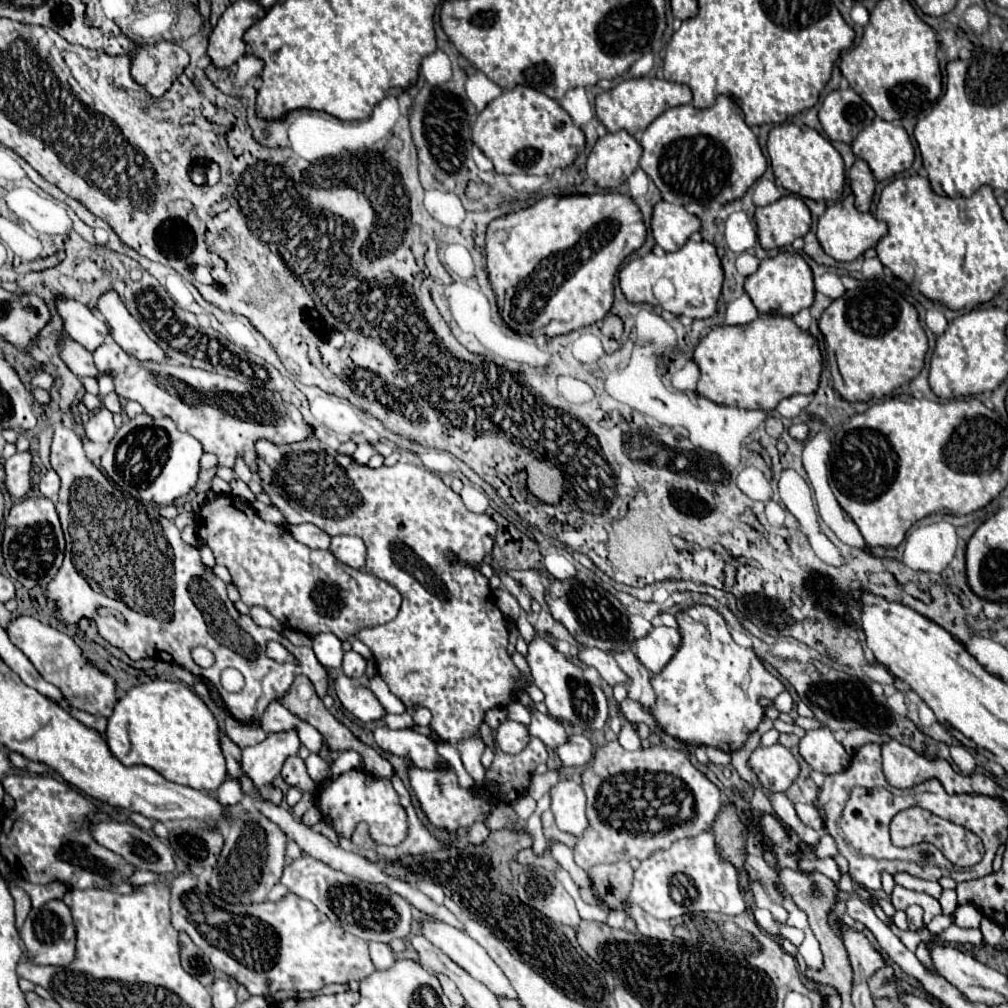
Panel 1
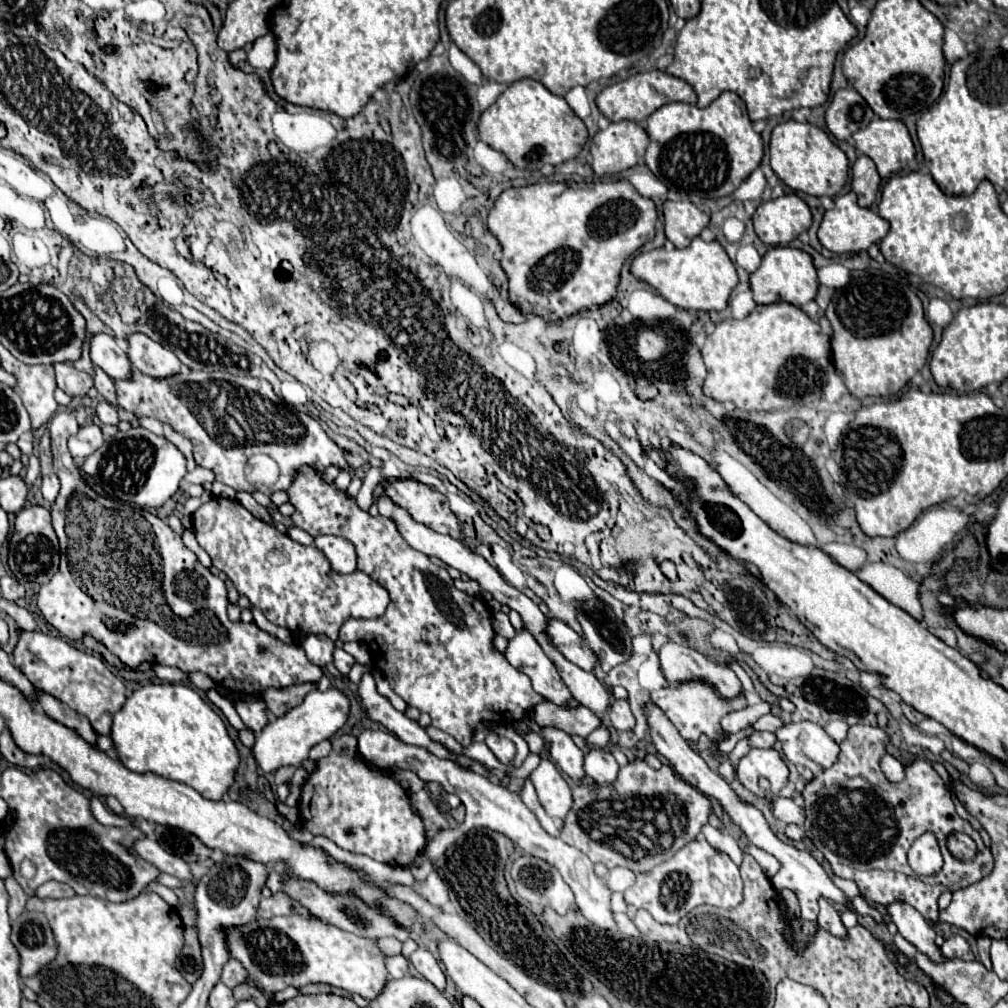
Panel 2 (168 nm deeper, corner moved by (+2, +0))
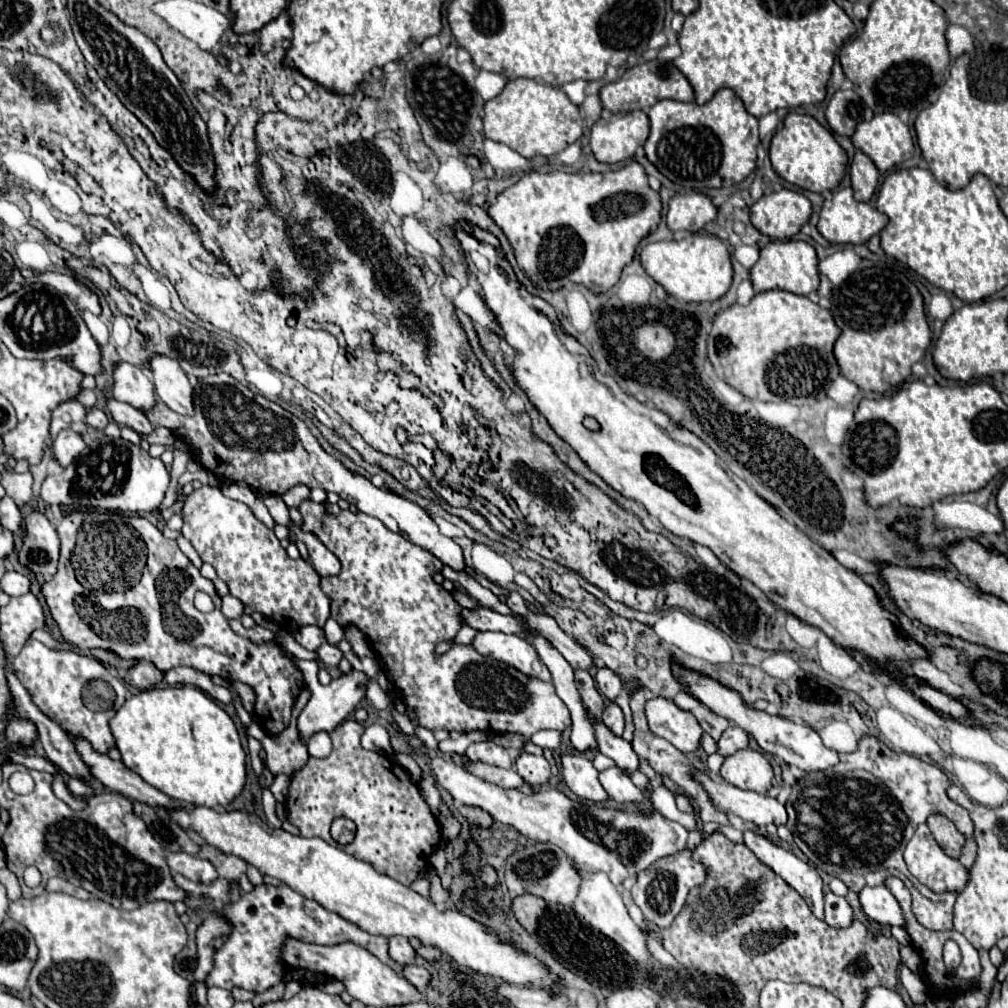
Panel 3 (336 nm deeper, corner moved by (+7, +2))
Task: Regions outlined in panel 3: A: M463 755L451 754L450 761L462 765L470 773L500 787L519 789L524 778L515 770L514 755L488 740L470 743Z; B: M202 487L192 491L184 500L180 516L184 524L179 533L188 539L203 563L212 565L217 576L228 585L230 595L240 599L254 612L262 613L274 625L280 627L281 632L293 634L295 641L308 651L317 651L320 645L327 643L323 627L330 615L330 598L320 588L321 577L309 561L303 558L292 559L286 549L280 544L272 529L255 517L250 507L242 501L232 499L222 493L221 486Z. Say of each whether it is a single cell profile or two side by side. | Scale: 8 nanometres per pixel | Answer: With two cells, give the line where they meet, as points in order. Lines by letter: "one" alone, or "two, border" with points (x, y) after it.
A: two, border (463, 755), (473, 761), (486, 762), (502, 768), (514, 768)
B: two, border (322, 627), (315, 624), (305, 624), (292, 633)

